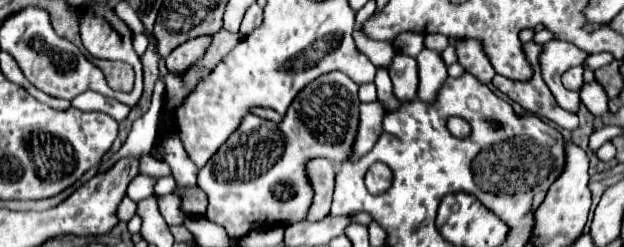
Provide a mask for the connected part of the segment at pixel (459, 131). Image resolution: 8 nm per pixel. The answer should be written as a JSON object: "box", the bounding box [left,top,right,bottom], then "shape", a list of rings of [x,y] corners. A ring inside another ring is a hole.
{"box":[447,117,471,138],"shape":[[[451,117],[447,121],[447,128],[458,138],[465,138],[471,133],[470,124],[459,117]]]}

